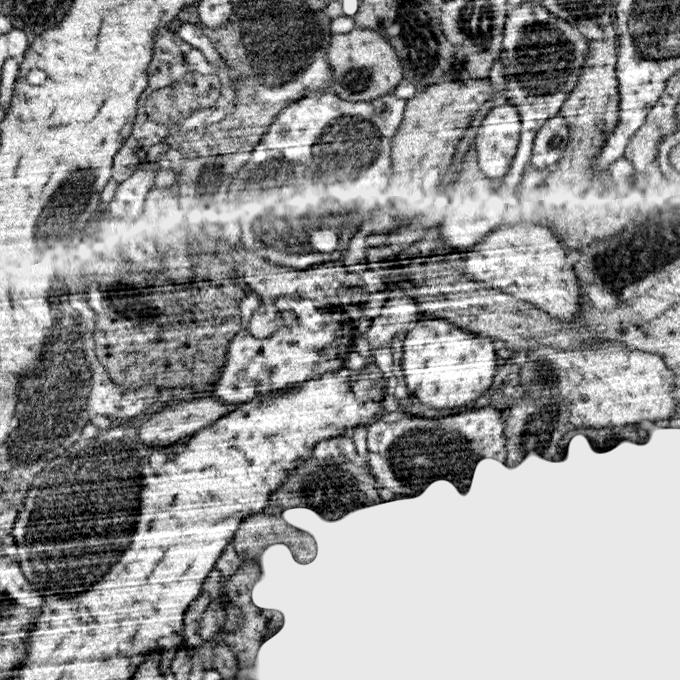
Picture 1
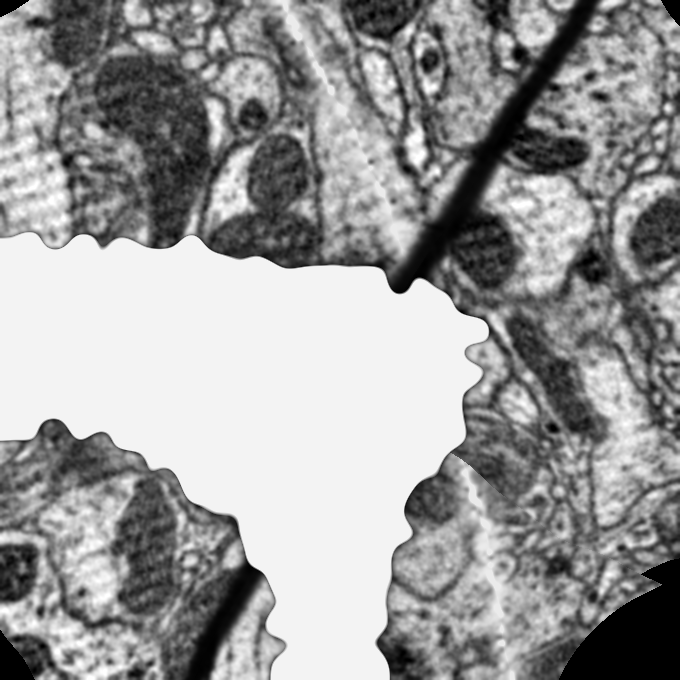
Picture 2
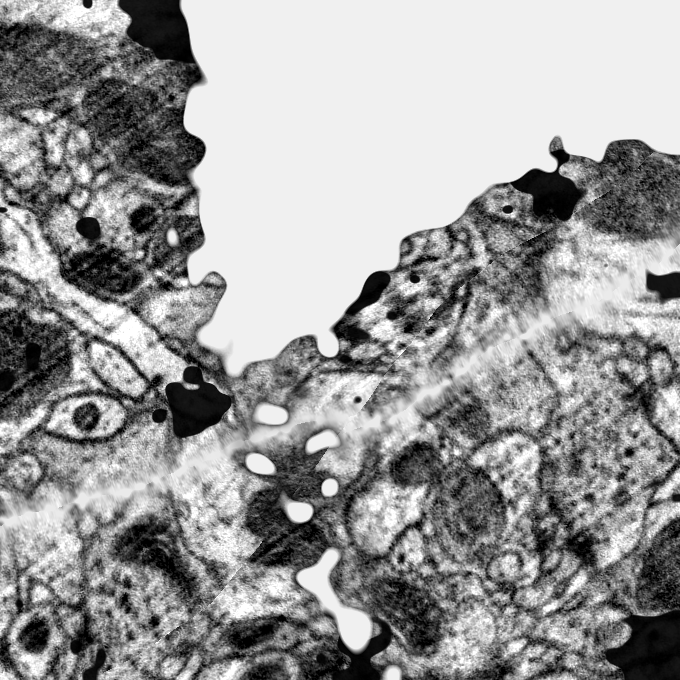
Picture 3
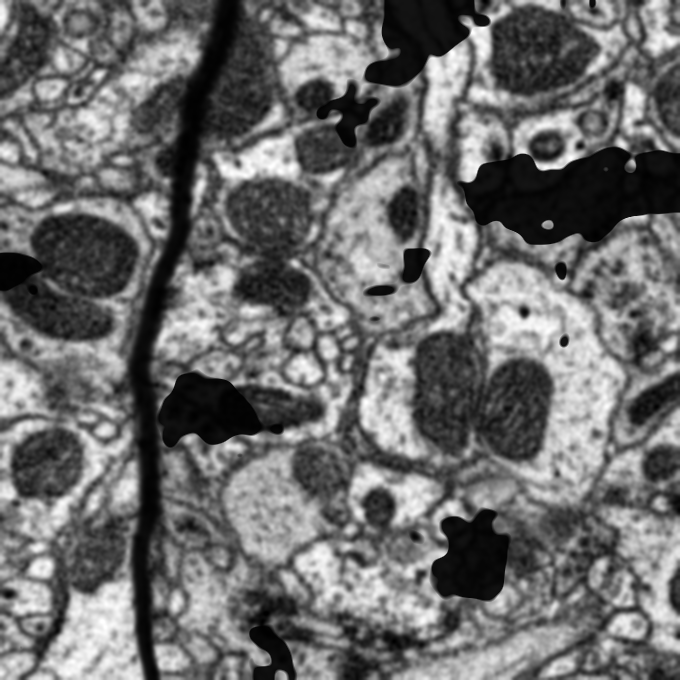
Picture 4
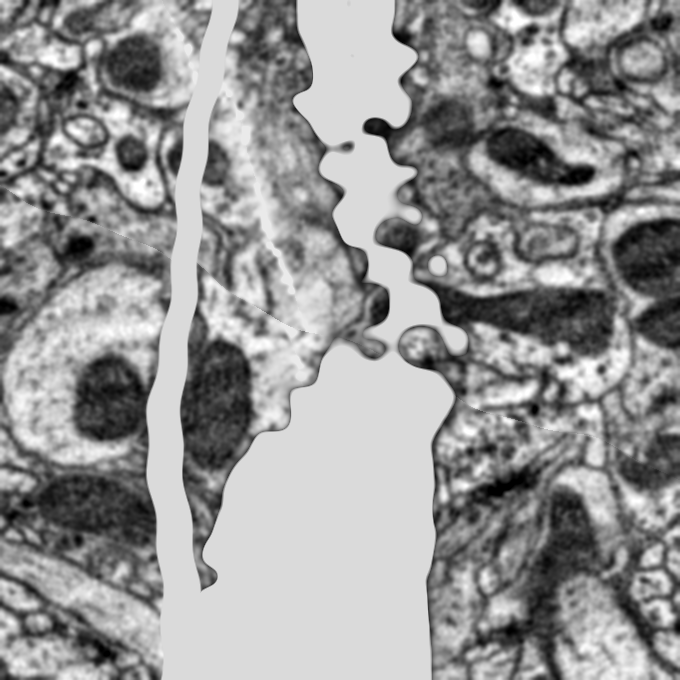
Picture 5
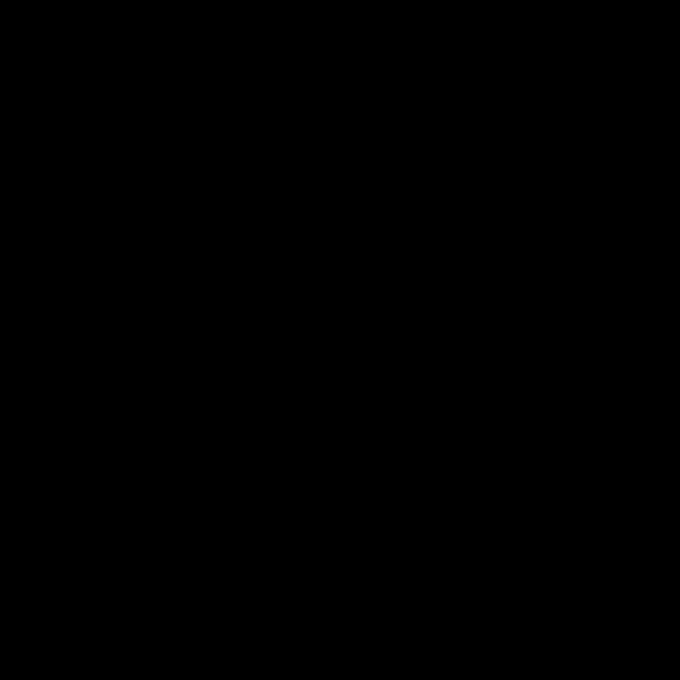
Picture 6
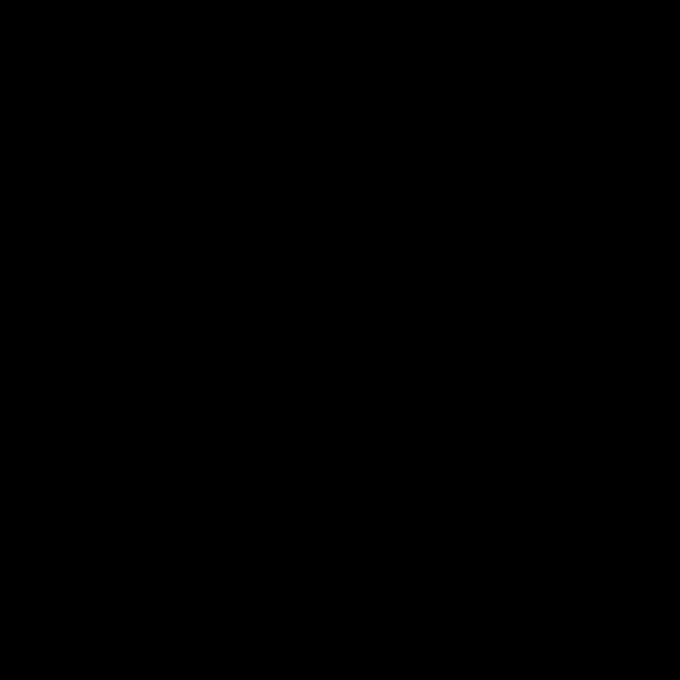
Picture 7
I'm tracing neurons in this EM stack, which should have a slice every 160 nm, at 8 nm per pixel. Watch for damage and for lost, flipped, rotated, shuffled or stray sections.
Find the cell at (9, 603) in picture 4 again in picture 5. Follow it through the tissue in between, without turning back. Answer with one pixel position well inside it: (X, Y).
(655, 583)

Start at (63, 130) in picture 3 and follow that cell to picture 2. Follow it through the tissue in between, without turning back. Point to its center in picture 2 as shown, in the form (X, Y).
(173, 18)

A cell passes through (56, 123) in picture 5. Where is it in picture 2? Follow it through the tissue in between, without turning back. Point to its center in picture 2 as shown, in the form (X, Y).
(429, 53)

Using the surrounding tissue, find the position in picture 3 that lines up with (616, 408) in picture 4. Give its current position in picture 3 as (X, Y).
(249, 614)

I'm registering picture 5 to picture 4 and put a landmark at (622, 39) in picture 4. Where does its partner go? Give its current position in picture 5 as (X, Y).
(58, 54)

